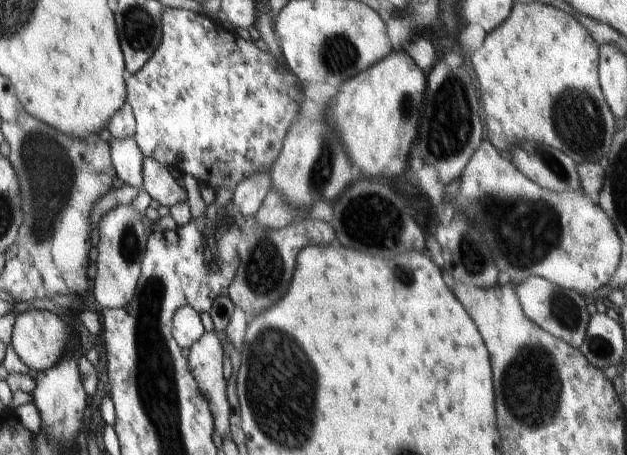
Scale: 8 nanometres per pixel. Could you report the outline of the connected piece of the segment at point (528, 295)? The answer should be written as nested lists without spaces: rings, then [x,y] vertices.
[[[530,276],[519,284],[513,285],[513,289],[526,317],[530,321],[533,321],[540,329],[543,329],[552,337],[562,339],[570,347],[579,349],[586,337],[590,316],[586,310],[587,303],[583,299],[583,294],[560,287],[536,276]]]

